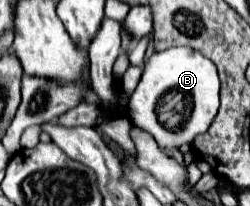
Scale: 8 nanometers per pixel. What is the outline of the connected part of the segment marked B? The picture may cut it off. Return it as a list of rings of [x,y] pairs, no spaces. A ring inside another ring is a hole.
[[[172,47],[154,53],[146,61],[142,79],[130,95],[128,115],[130,121],[148,131],[162,149],[178,149],[184,143],[192,143],[196,135],[208,131],[220,107],[218,95],[220,79],[216,65],[194,49]],[[180,105],[188,105],[188,109],[184,109],[184,121],[180,121],[176,129],[172,129],[172,125],[164,125],[164,117],[168,117],[168,113],[180,113]]]

